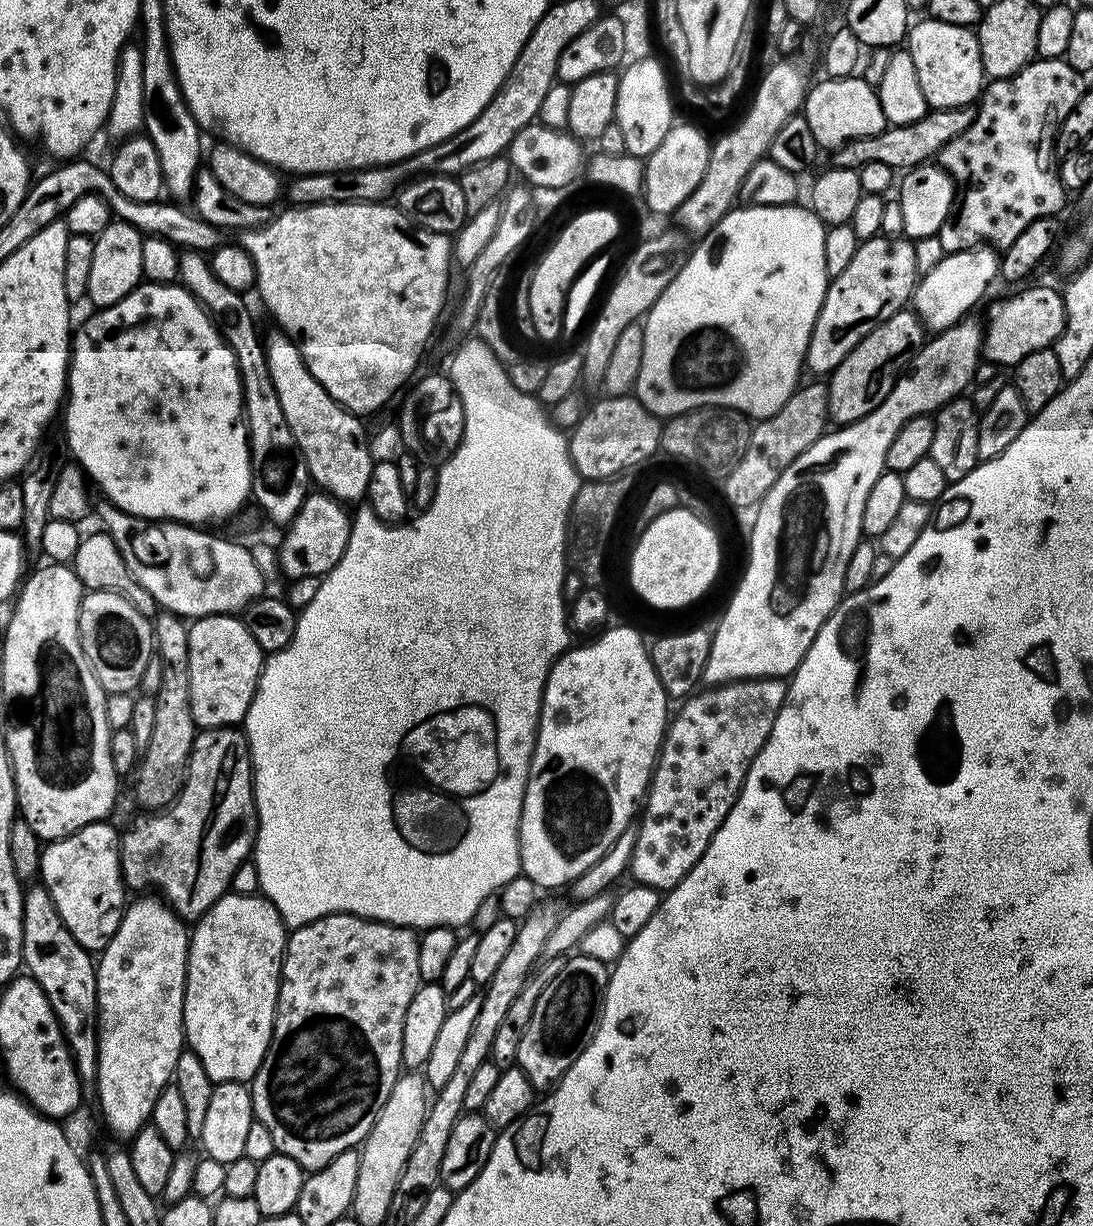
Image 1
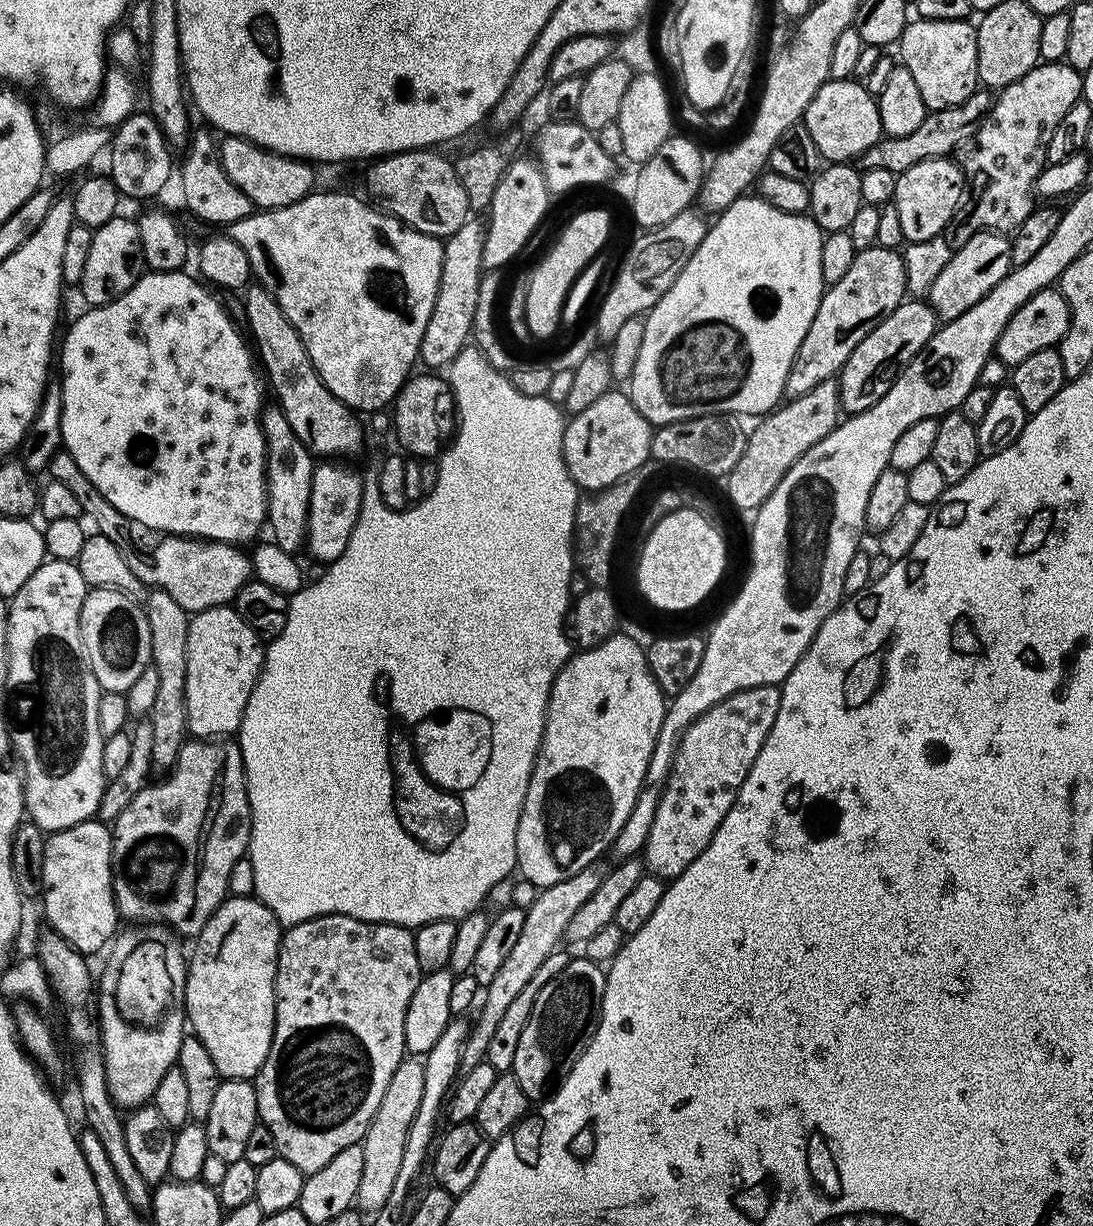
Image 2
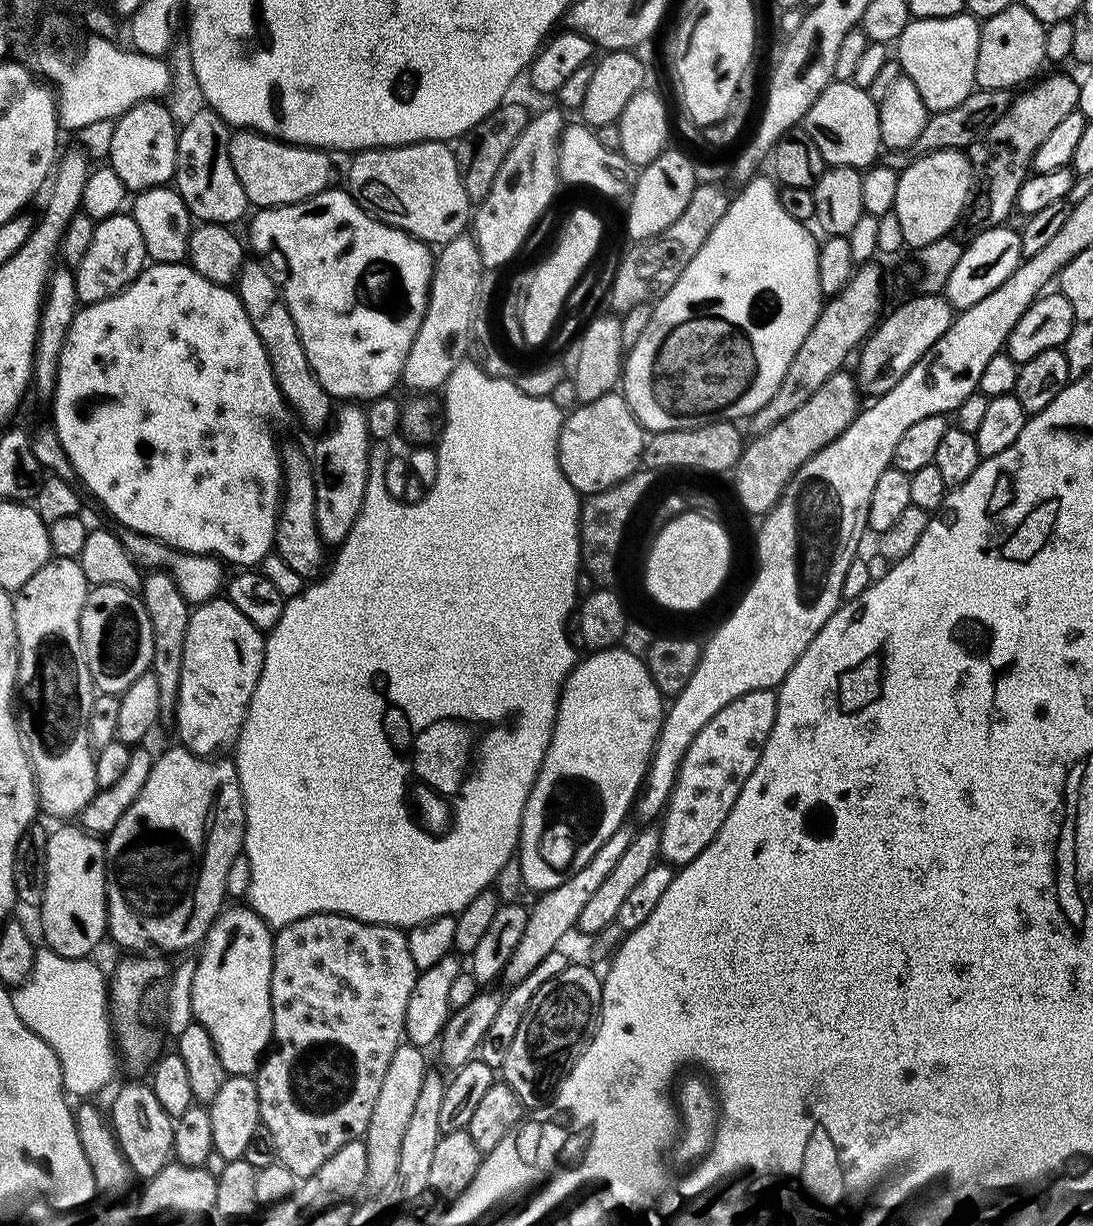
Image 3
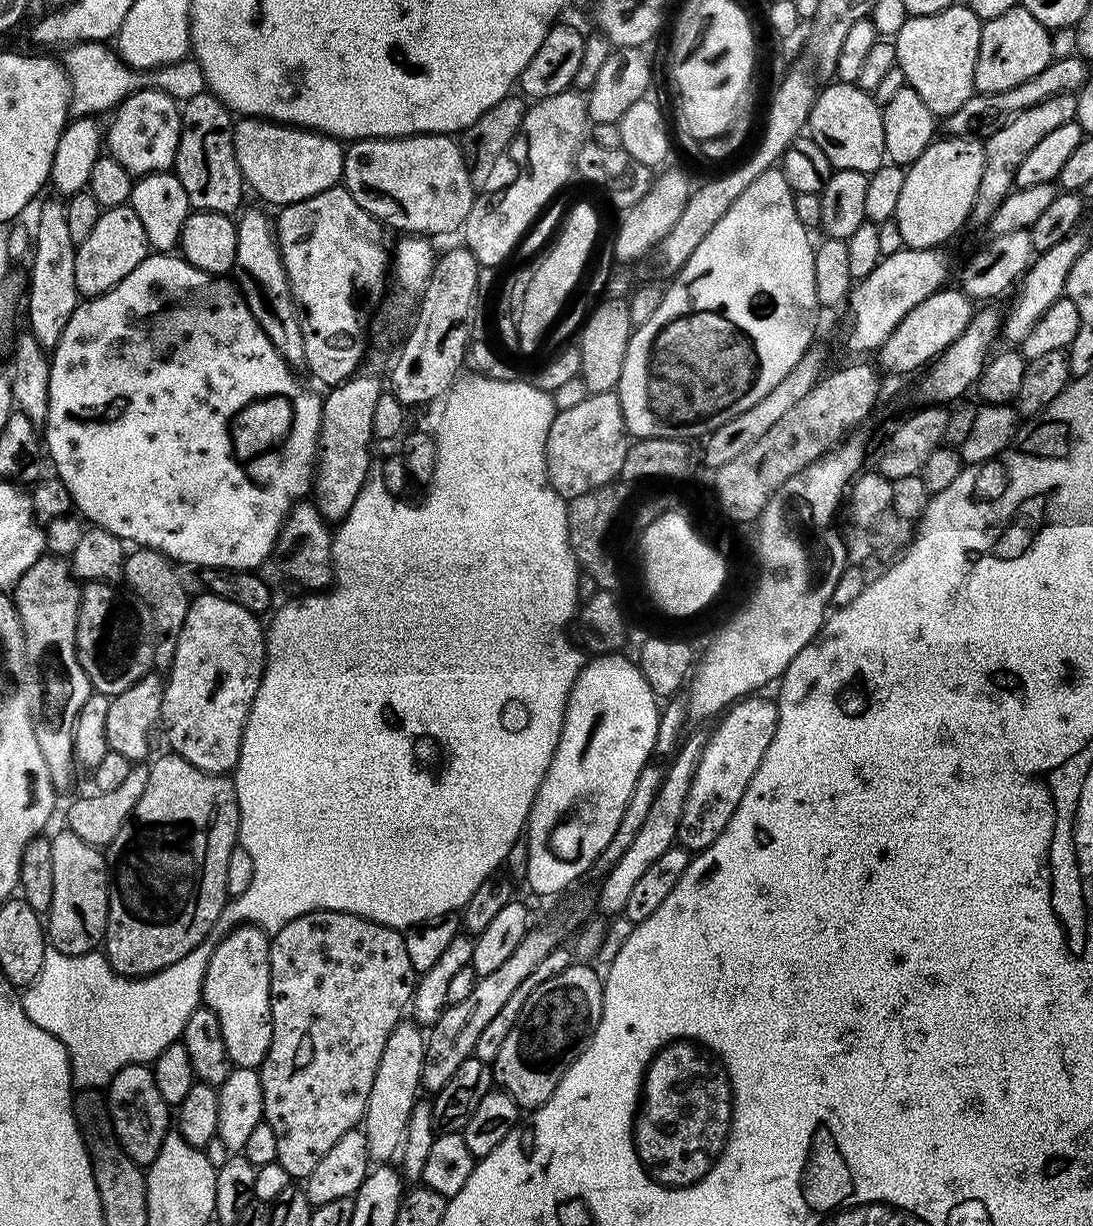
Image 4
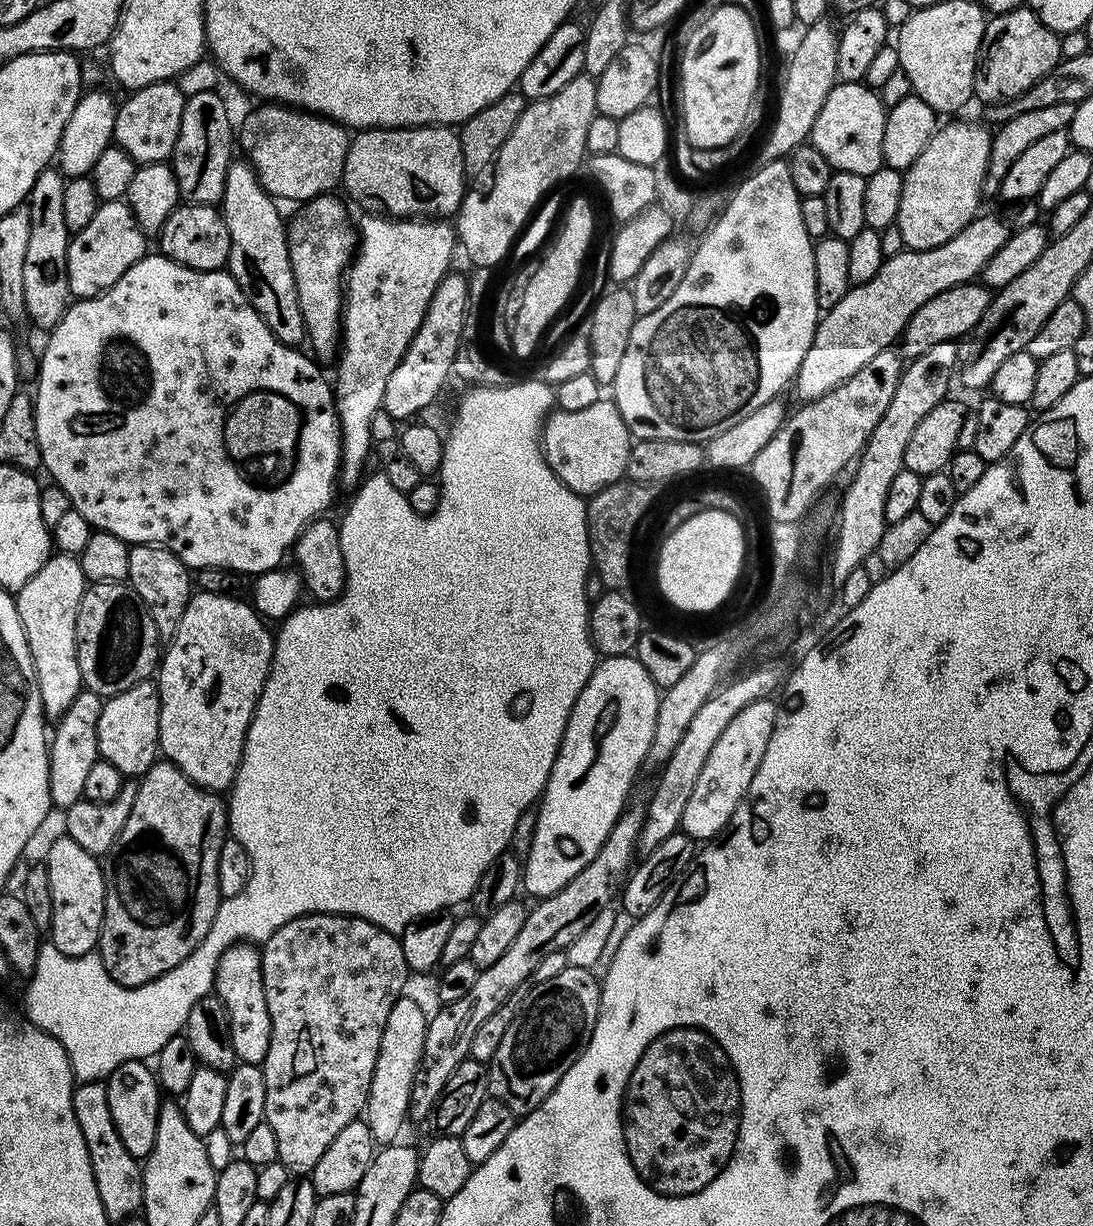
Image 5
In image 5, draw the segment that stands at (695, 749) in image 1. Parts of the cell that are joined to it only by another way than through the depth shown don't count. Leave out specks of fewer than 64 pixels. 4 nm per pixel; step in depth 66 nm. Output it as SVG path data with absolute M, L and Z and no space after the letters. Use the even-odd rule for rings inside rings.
M775 699L750 702L750 706L738 710L730 726L722 730L722 738L714 742L714 750L710 750L710 758L706 758L706 766L702 766L702 775L686 802L686 810L682 810L680 831L685 832L691 840L715 841L730 822L762 762L762 754L766 754L770 734L774 734L777 711Z

